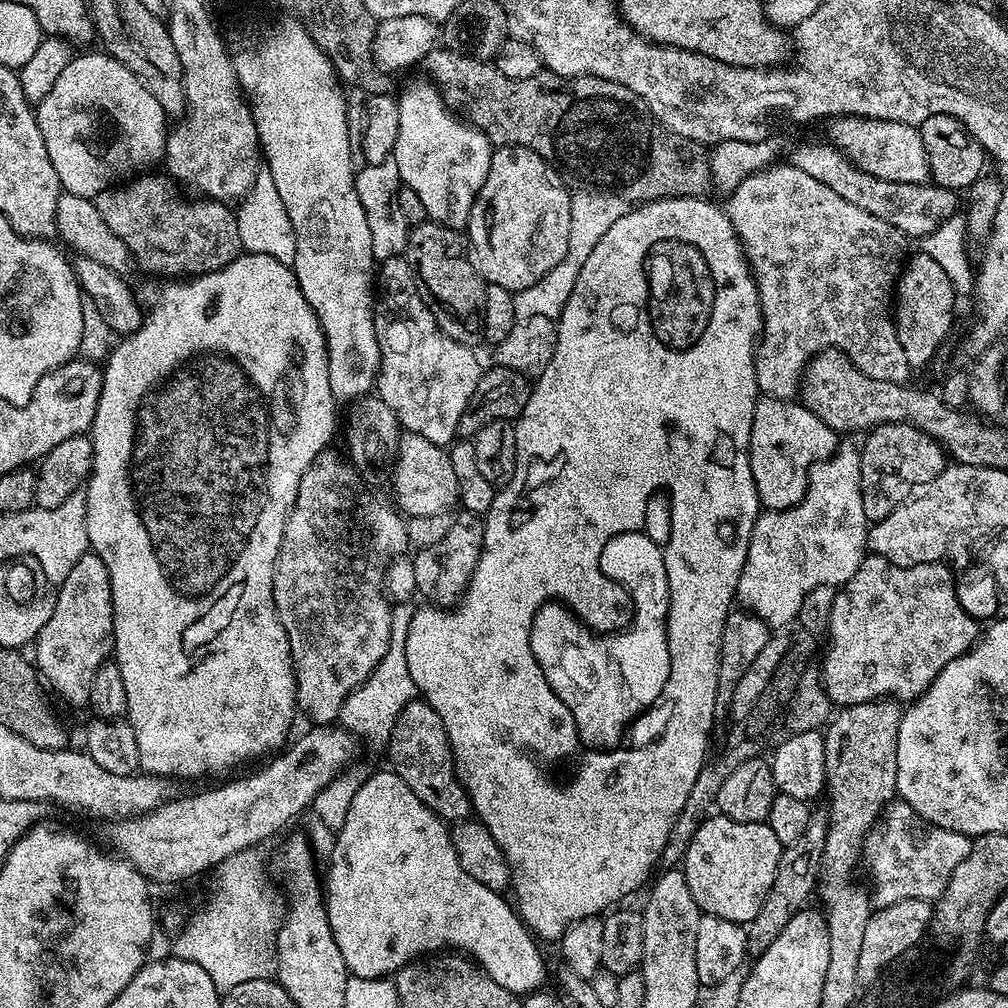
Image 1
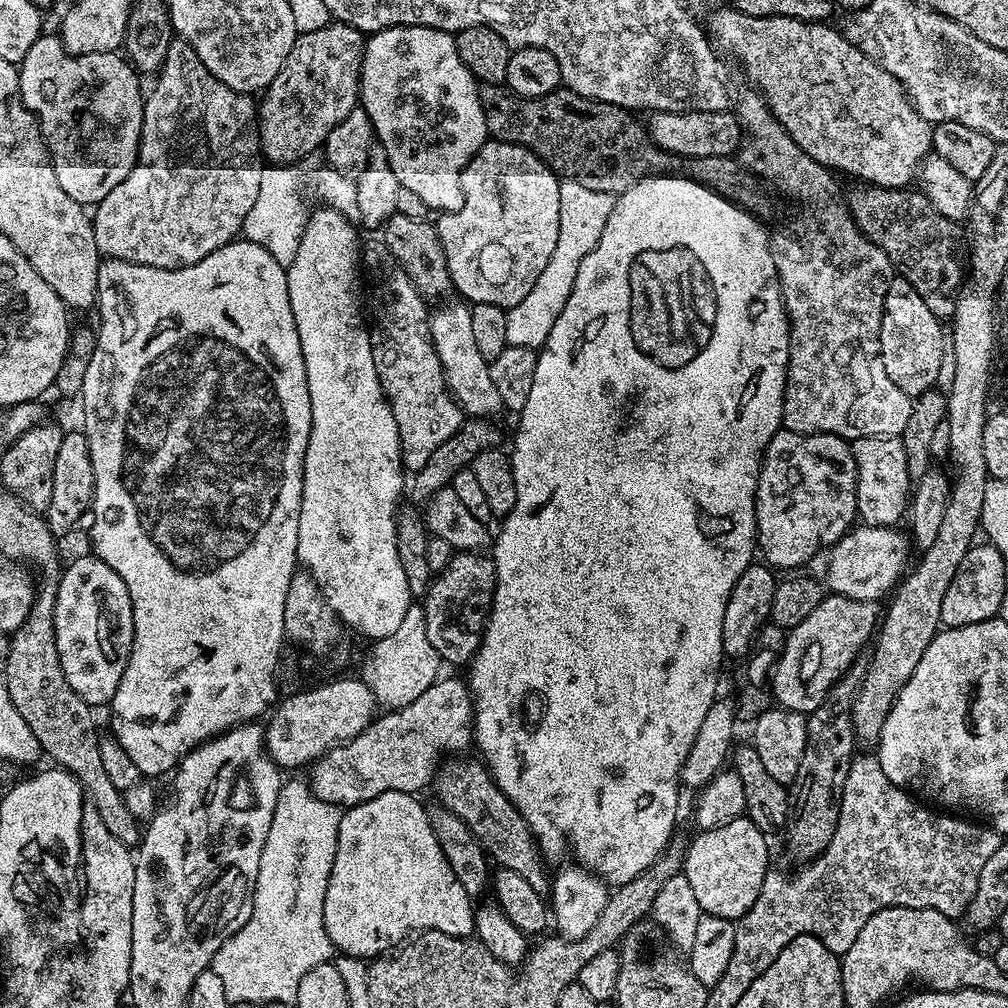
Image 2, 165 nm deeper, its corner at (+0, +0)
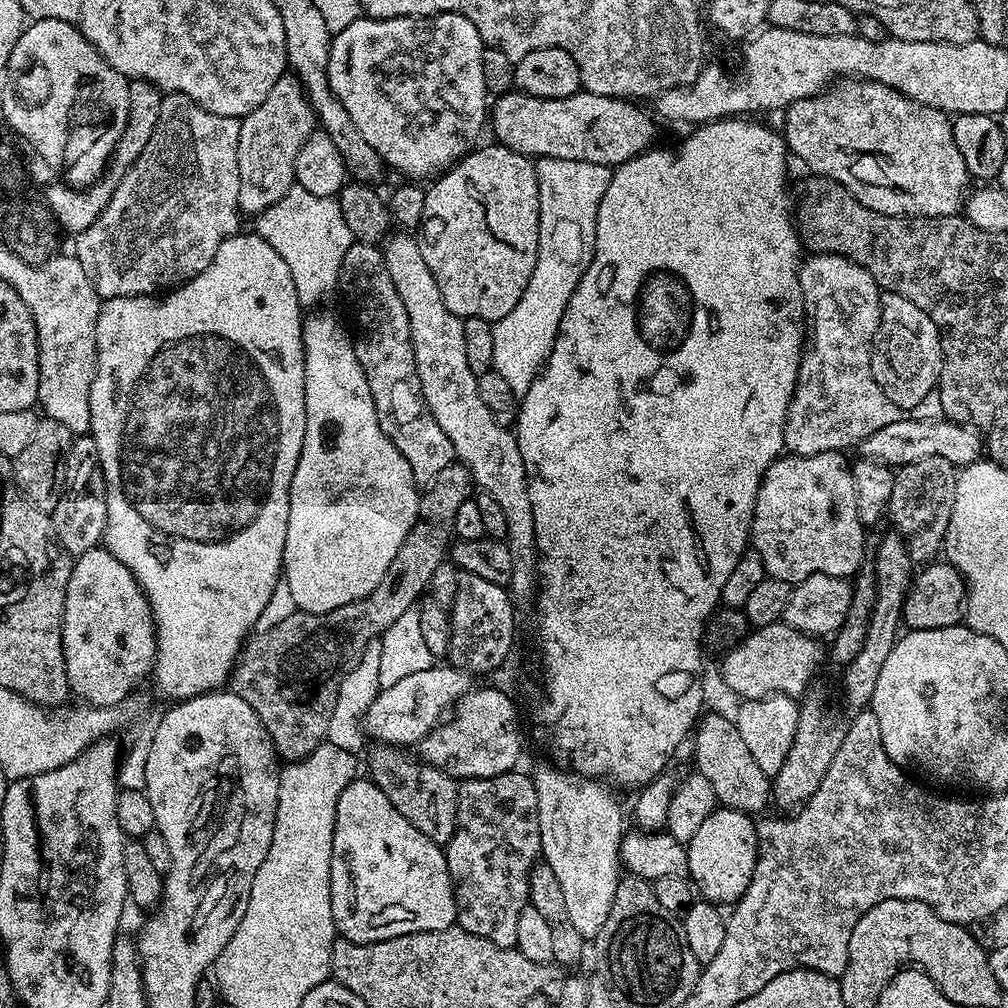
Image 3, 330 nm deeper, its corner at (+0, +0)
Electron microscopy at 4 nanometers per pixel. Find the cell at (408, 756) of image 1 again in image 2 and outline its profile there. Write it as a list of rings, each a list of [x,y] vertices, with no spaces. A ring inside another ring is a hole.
[[[468,758],[445,759],[436,769],[434,789],[440,799],[437,800],[439,807],[450,810],[450,814],[458,814],[458,818],[470,826],[480,845],[499,867],[517,871],[522,874],[522,878],[526,878],[526,882],[530,882],[530,886],[534,886],[534,890],[541,894],[547,893],[550,888],[550,872],[544,869],[545,857],[540,845],[536,843],[536,835],[522,814],[518,814],[518,810],[506,798],[506,794],[502,794],[487,767],[479,759],[464,759]]]

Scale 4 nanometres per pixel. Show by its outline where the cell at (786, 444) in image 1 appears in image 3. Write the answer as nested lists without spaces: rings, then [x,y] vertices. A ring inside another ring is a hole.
[[[843,451],[823,452],[809,456],[782,454],[766,470],[760,483],[758,498],[754,502],[751,547],[764,563],[764,571],[773,580],[784,580],[797,585],[810,578],[810,574],[855,577],[866,557],[864,532],[866,526],[858,514],[858,494],[854,490],[854,478],[850,460]]]

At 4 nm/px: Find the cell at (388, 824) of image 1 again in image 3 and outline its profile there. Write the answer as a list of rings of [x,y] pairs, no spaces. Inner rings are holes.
[[[368,778],[352,780],[338,798],[330,894],[337,933],[350,942],[373,944],[411,932],[446,930],[456,924],[456,894],[452,890],[445,849],[406,822],[406,818],[394,810],[390,798],[386,798],[379,786]]]

